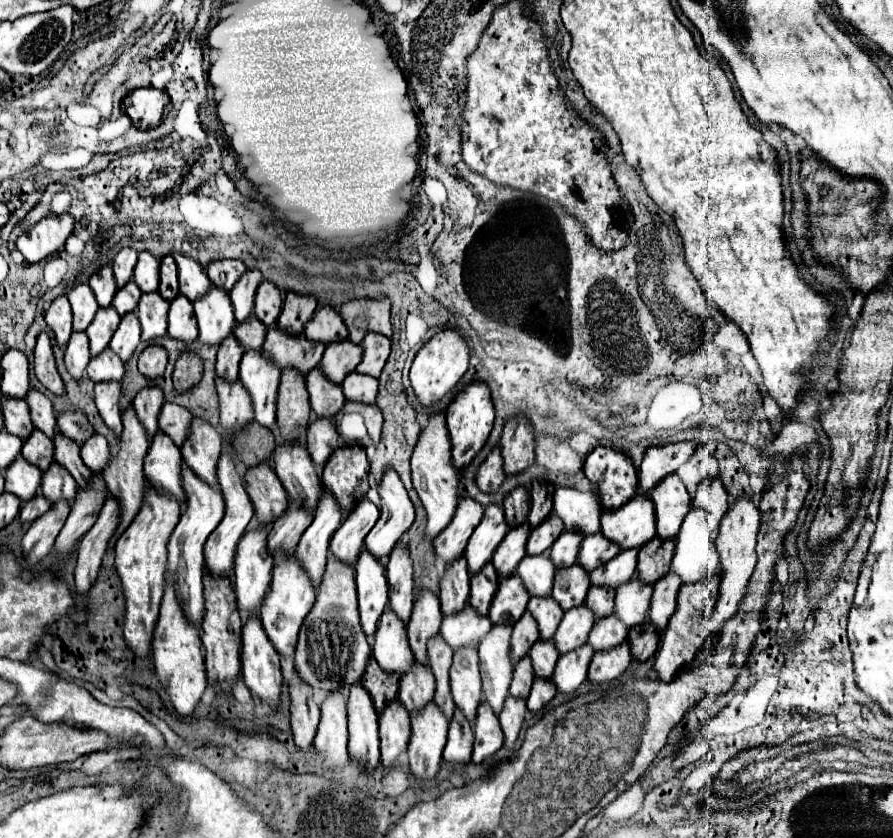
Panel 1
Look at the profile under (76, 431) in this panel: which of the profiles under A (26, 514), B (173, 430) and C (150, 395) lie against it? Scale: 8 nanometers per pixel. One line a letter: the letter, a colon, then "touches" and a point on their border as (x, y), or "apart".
A: apart
B: apart
C: apart

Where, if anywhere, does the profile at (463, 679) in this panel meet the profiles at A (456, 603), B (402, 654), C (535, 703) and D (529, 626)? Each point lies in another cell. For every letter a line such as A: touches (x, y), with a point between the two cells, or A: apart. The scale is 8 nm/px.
A: apart
B: apart
C: apart
D: apart

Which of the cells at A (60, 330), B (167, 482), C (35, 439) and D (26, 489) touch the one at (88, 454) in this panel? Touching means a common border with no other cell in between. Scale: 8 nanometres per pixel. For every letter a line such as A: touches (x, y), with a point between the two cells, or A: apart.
A: apart
B: apart
C: apart
D: apart

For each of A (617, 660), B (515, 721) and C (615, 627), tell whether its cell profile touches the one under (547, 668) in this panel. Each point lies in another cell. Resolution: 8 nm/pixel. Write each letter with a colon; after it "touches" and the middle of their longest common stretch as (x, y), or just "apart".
A: apart
B: apart
C: apart

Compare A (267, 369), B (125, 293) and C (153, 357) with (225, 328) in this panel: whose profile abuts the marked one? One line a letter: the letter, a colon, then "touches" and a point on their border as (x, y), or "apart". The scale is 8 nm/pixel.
A: apart
B: apart
C: apart

